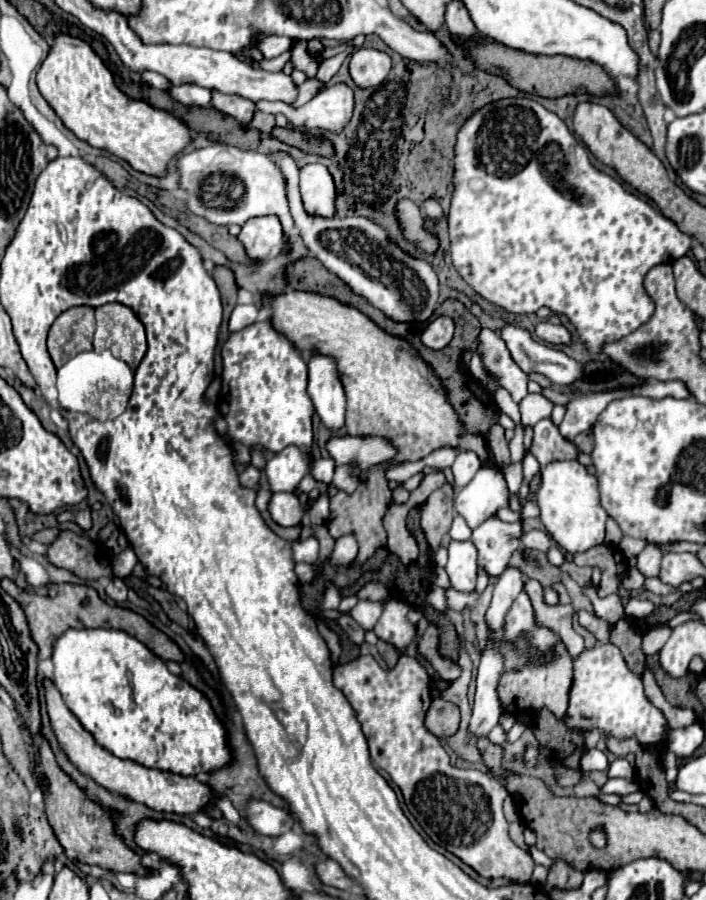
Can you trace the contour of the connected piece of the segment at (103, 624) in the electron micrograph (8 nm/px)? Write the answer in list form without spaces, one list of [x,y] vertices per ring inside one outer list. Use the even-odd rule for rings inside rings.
[[[4,578],[2,588],[26,610],[26,616],[28,616],[28,622],[30,622],[30,632],[34,634],[34,642],[38,642],[38,648],[40,648],[40,654],[38,654],[40,660],[52,658],[54,642],[66,632],[66,628],[114,628],[114,630],[124,630],[130,636],[138,638],[140,642],[150,646],[150,650],[154,650],[154,654],[158,654],[162,660],[184,662],[184,652],[178,648],[178,644],[174,640],[170,640],[164,632],[154,628],[140,614],[136,614],[128,608],[106,604],[98,596],[98,592],[90,586],[50,584],[50,586],[40,586],[40,588],[34,588],[34,586],[18,588],[14,584],[14,580]]]

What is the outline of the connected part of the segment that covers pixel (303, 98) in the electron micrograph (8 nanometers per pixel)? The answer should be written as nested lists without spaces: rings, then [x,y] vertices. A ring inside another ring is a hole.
[[[308,78],[302,86],[300,86],[300,94],[298,94],[298,100],[294,102],[294,108],[298,106],[304,106],[306,102],[310,102],[320,90],[324,88],[324,82],[320,82],[318,78]]]

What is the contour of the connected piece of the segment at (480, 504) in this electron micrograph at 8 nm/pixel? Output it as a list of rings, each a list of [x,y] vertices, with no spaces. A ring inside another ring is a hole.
[[[480,468],[476,476],[458,492],[454,504],[458,514],[466,518],[470,528],[480,526],[484,520],[492,518],[500,506],[508,506],[508,488],[506,488],[506,480],[502,472],[498,468]]]

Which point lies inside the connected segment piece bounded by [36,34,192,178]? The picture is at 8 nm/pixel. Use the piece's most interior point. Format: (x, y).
(78, 86)

